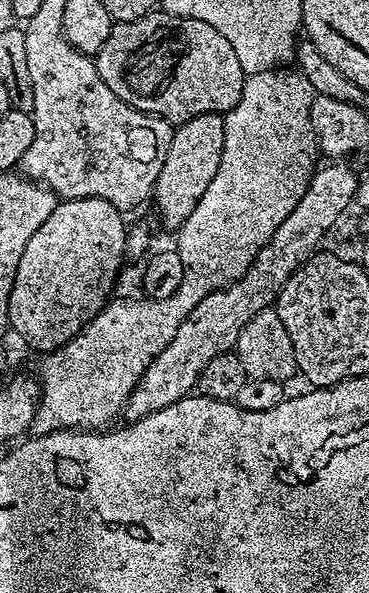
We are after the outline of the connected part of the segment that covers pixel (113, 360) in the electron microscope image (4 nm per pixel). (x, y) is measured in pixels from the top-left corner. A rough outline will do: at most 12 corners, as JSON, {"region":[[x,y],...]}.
{"region":[[297,69],[247,75],[180,289],[111,298],[43,358],[34,435],[113,424],[184,317],[242,278],[320,152]]}

